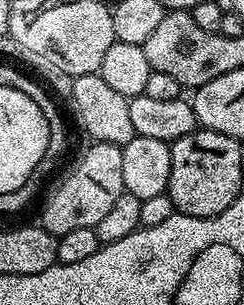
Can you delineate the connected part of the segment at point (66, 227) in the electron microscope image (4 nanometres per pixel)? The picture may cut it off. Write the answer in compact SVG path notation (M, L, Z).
M93 142L88 145L53 181L41 200L39 227L53 237L68 234L70 230L96 228L97 223L107 215L115 198L125 191L123 182L122 149L116 144Z

